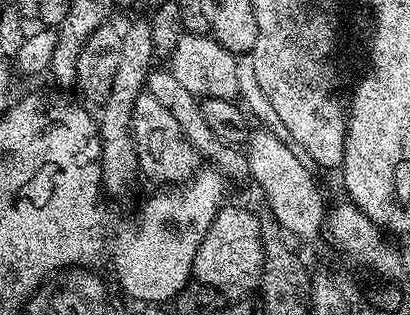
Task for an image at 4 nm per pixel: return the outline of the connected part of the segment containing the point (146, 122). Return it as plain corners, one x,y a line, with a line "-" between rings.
147,91
142,92
132,107
132,127
130,133
134,137
134,150
138,156
138,168
141,176
150,181
159,181
162,187
180,185
189,181
200,168
198,152
188,143
183,131
171,114

